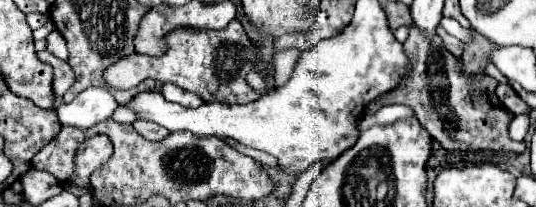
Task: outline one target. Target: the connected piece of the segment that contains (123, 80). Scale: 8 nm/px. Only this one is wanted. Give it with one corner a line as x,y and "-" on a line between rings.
238,19
230,21
228,27
222,31
204,31
196,33
190,29
174,29
164,37
166,51
158,57
152,55
128,55
110,67
104,69
104,83
114,89
132,89
144,79
154,79
160,83
172,81
178,87
200,95
206,103
238,103
246,105
262,95
252,89
246,81
246,75
250,71
256,71
256,59
260,53
260,47
250,41
246,35
242,23

